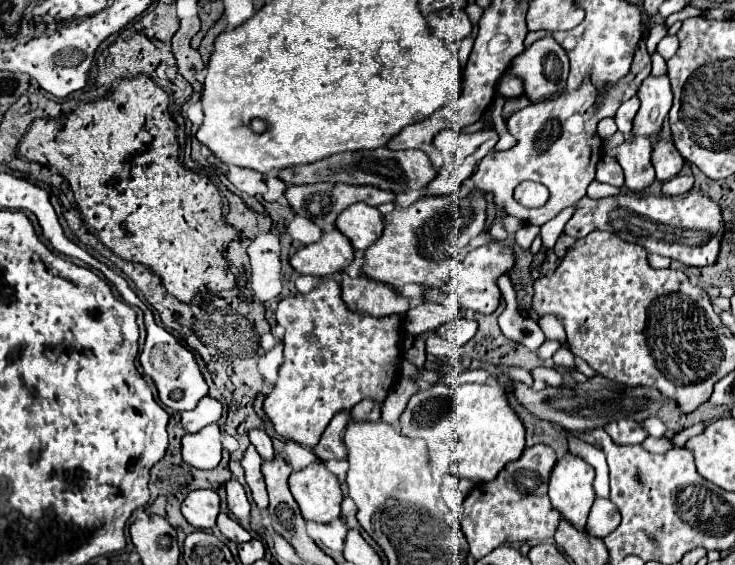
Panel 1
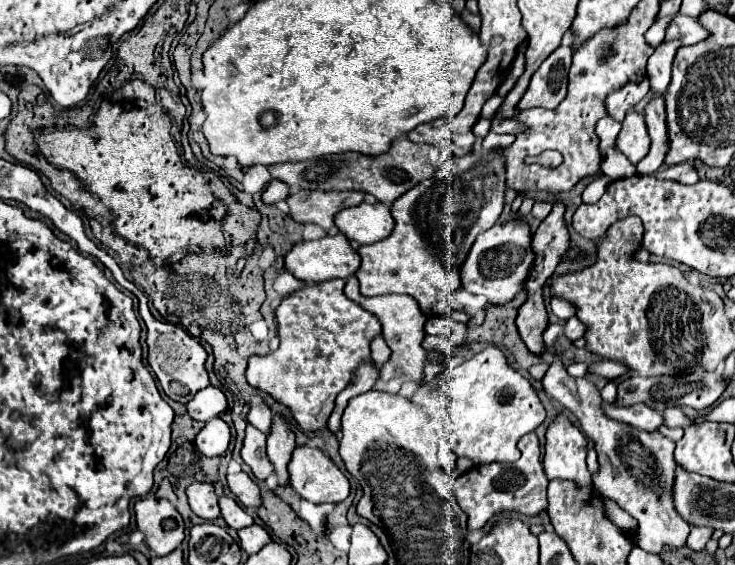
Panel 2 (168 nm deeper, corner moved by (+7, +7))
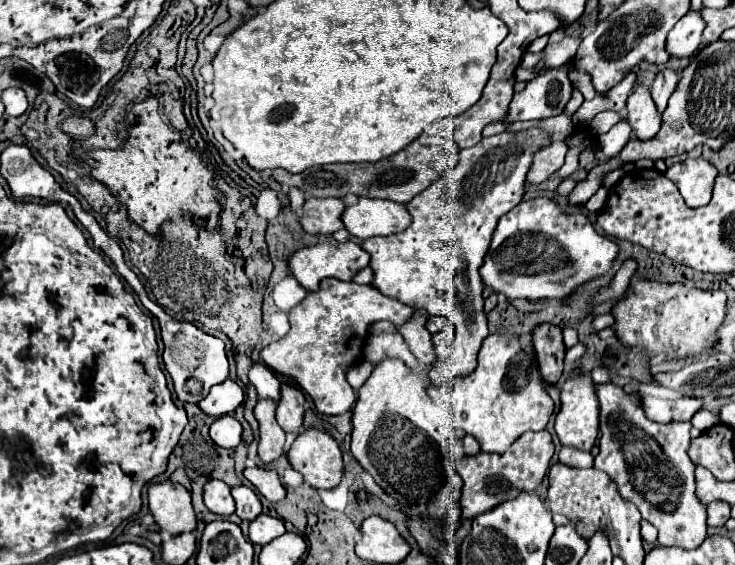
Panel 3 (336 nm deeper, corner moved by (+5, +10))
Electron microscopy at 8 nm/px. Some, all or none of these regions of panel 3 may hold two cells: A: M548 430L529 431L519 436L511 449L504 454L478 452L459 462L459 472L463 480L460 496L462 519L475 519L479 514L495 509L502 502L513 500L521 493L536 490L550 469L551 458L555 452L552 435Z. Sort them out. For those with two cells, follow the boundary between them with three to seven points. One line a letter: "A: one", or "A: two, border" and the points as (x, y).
A: one

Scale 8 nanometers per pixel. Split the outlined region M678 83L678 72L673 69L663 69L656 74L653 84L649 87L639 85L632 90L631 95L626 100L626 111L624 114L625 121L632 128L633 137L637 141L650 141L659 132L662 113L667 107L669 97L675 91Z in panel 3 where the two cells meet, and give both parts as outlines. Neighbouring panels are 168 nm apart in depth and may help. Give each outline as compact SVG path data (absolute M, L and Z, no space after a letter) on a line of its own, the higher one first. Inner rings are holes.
M663 69L656 74L653 84L650 86L651 97L657 112L660 115L667 107L669 97L675 91L678 83L678 72L673 69Z
M638 84L638 86L632 90L631 95L629 95L626 100L624 118L631 126L633 137L637 138L637 141L650 141L657 134L657 132L659 132L662 115L660 115L656 110L649 87Z

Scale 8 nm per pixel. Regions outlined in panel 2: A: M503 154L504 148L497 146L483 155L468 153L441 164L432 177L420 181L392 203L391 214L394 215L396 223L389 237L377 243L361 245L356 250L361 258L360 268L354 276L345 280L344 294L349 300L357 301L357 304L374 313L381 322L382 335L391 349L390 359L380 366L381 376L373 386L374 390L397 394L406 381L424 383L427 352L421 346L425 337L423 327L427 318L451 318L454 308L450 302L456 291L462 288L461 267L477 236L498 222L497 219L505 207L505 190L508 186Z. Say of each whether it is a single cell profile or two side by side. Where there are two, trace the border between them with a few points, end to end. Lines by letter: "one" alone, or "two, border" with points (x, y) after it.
A: two, border (354, 276), (362, 295), (409, 294), (417, 302), (426, 318)

